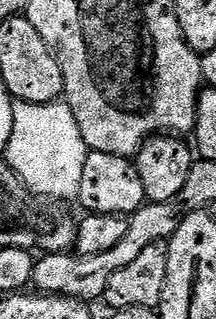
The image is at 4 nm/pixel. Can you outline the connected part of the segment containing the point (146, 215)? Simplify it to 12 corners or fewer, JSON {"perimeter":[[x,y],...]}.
{"perimeter":[[145,203],[109,251],[43,253],[31,276],[48,297],[98,302],[113,271],[167,241],[180,214]]}

